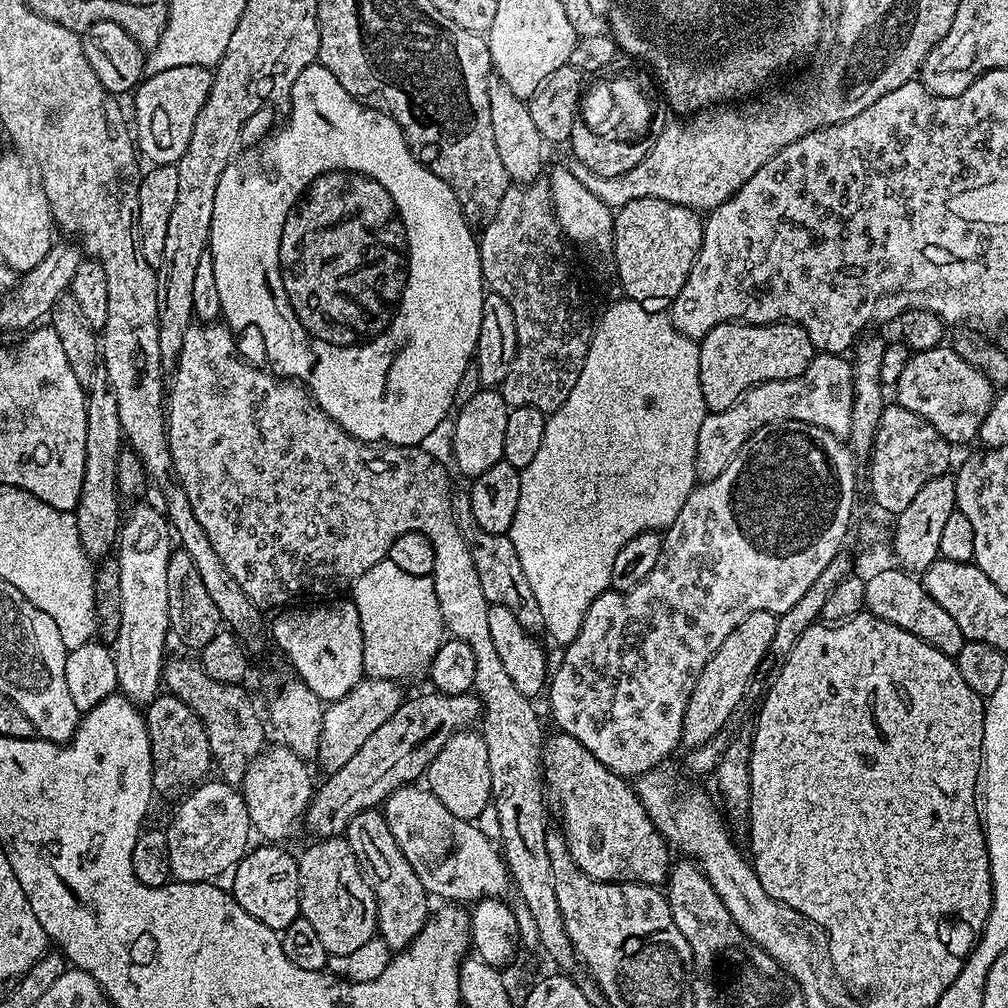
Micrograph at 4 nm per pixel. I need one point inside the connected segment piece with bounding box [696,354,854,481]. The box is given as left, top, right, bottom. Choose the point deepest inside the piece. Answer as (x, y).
(823, 395)

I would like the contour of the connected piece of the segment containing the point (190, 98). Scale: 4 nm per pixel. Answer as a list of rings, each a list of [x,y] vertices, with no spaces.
[[[174,66],[176,72],[162,70],[164,76],[154,74],[141,80],[134,96],[140,99],[140,104],[131,101],[131,111],[136,115],[134,120],[134,143],[139,155],[144,156],[153,165],[176,164],[186,154],[186,146],[190,146],[190,134],[194,134],[194,122],[210,94],[212,85],[212,68],[202,72],[192,72],[192,66]]]

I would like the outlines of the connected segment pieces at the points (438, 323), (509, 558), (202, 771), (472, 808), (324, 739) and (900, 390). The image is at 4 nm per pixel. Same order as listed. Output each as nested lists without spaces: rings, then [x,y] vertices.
[[[311,64],[298,74],[290,89],[291,100],[292,113],[288,116],[288,125],[277,127],[267,141],[272,180],[264,172],[243,176],[235,170],[224,172],[222,178],[218,178],[208,242],[214,262],[214,283],[218,286],[218,299],[222,302],[220,314],[223,323],[233,330],[253,324],[264,339],[264,352],[273,364],[271,367],[281,377],[303,382],[317,406],[356,440],[367,440],[370,444],[381,446],[423,445],[424,439],[447,418],[448,412],[450,416],[453,411],[454,390],[476,354],[478,330],[482,330],[482,302],[486,295],[477,233],[463,216],[462,206],[458,198],[454,198],[454,190],[450,190],[438,174],[431,172],[412,153],[398,122],[394,122],[387,112],[355,100],[323,64]]]
[[[457,491],[453,495],[452,514],[464,534],[464,539],[468,542],[468,549],[474,558],[478,582],[482,582],[482,594],[486,594],[489,605],[506,606],[506,610],[510,610],[510,614],[518,618],[518,622],[527,632],[543,633],[542,610],[538,606],[538,598],[534,598],[534,590],[530,587],[530,581],[522,571],[522,562],[518,562],[518,550],[514,550],[514,542],[510,542],[508,535],[486,534],[486,530],[482,530],[478,522],[474,522],[467,491]]]
[[[161,694],[147,705],[144,721],[152,751],[152,786],[157,793],[191,789],[209,775],[208,767],[214,764],[210,742],[204,723],[189,704],[171,694]]]
[[[465,730],[456,732],[438,750],[438,758],[430,762],[426,773],[426,787],[429,792],[433,792],[454,814],[454,818],[462,818],[476,822],[482,810],[489,806],[492,798],[492,787],[490,786],[490,758],[486,755],[486,742],[483,735],[476,730]]]
[[[364,678],[360,683],[355,684],[345,696],[331,701],[325,707],[322,734],[318,742],[318,761],[320,760],[321,766],[325,768],[325,773],[331,774],[342,766],[346,766],[346,762],[350,762],[350,758],[354,758],[354,754],[358,754],[362,742],[366,742],[366,738],[370,738],[370,734],[374,734],[374,730],[378,730],[378,726],[382,726],[382,722],[386,722],[386,718],[390,718],[394,714],[394,710],[398,710],[398,706],[403,704],[406,699],[406,693],[400,688],[403,687],[395,680]]]
[[[948,347],[912,352],[906,362],[906,370],[902,370],[902,378],[898,378],[894,386],[894,400],[930,422],[930,426],[934,426],[934,430],[938,430],[949,444],[959,446],[979,437],[980,427],[994,399],[994,384],[971,359],[959,356]]]

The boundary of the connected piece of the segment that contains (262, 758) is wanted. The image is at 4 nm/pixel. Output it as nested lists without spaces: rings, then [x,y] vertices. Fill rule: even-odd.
[[[287,746],[265,747],[258,756],[252,757],[248,761],[248,769],[244,772],[244,782],[242,785],[242,795],[246,802],[248,817],[252,823],[255,835],[265,836],[268,842],[284,842],[288,836],[288,831],[296,824],[296,819],[303,817],[308,811],[308,805],[312,803],[314,783],[312,776],[308,773],[305,761],[297,755],[292,748]]]

